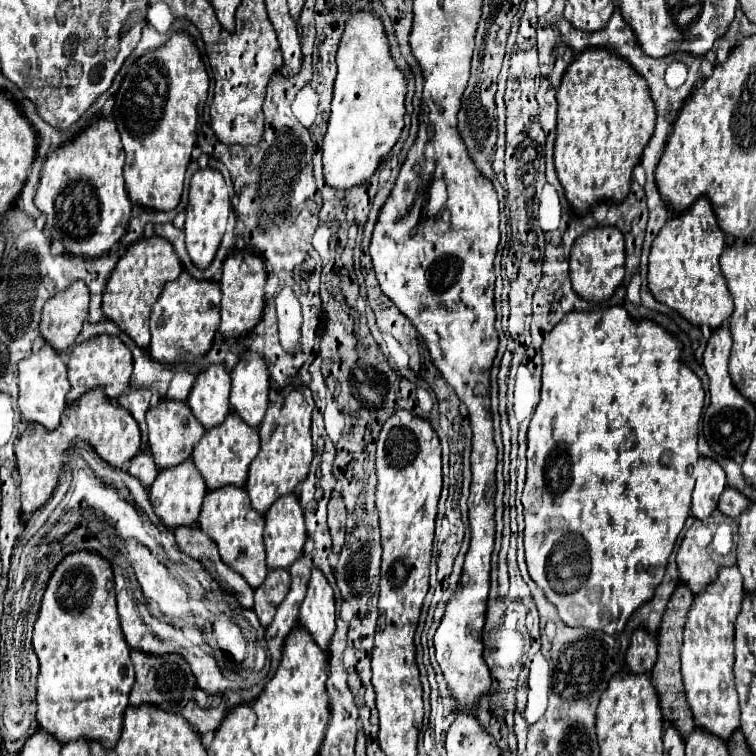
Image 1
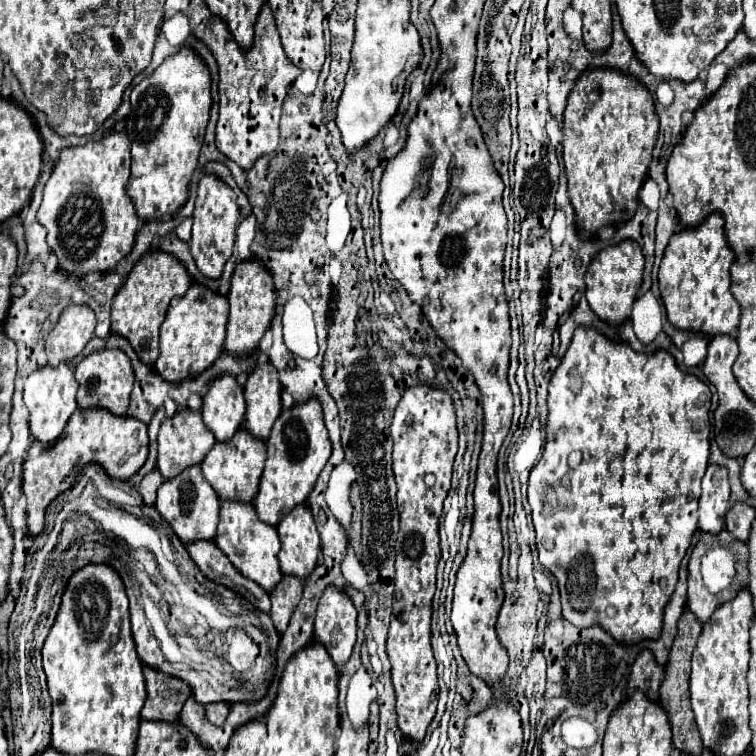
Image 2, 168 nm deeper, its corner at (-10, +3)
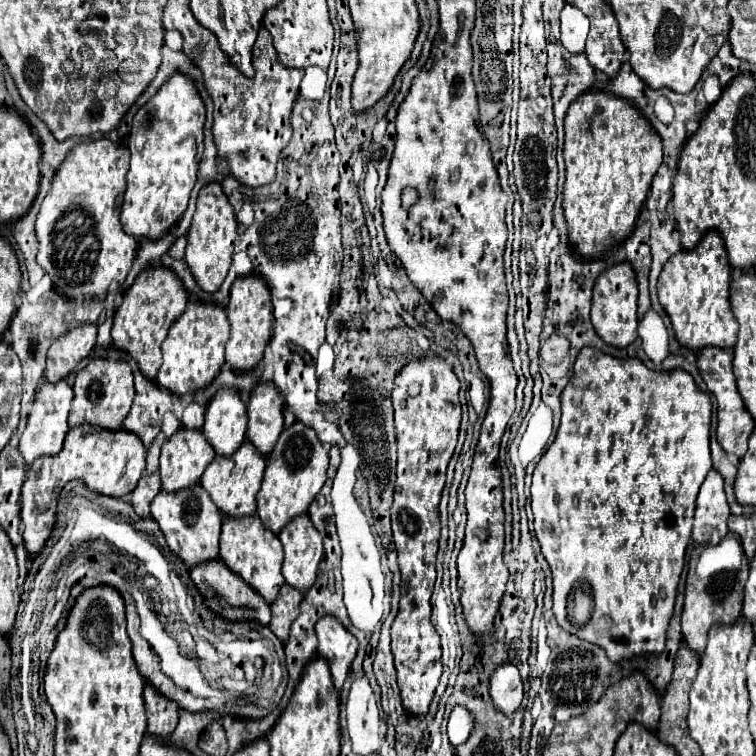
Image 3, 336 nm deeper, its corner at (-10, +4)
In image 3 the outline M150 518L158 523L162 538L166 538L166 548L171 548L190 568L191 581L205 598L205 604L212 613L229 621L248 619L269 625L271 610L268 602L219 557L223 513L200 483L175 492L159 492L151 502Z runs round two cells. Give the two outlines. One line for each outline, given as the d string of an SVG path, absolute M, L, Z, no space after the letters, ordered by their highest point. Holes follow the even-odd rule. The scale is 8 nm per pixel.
M200 483L175 492L159 492L151 502L150 518L158 523L162 538L166 538L166 548L171 548L188 568L219 557L223 513Z
M220 557L200 562L197 566L190 568L191 581L205 598L205 604L212 613L225 617L229 621L248 619L258 621L261 625L269 625L271 621L270 605L254 588L238 574L235 574Z

